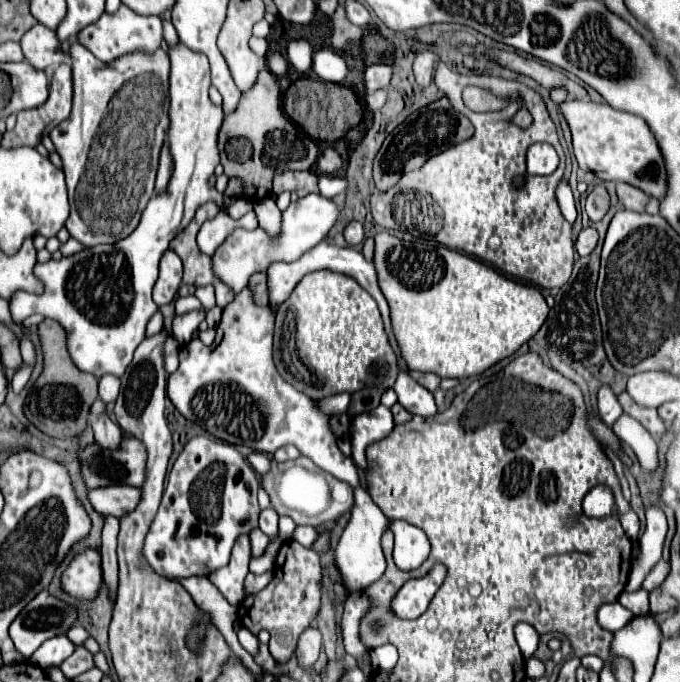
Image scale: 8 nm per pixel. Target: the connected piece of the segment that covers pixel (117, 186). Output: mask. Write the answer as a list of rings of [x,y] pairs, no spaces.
[[[73,43],[69,53],[73,63],[73,111],[51,133],[67,177],[71,215],[65,227],[85,247],[117,243],[135,231],[145,205],[153,197],[159,151],[169,129],[169,57],[159,49],[155,55],[135,53],[105,65],[79,43]]]

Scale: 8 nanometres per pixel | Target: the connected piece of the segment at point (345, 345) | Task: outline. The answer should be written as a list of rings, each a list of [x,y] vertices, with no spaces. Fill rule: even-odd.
[[[315,271],[305,275],[291,297],[277,309],[273,361],[279,375],[311,399],[325,399],[337,393],[355,393],[369,385],[393,387],[397,379],[397,359],[383,331],[383,321],[375,299],[351,277],[335,271]],[[291,335],[295,339],[295,357],[291,357]]]

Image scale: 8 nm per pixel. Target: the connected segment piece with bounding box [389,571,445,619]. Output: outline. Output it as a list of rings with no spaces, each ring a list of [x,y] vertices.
[[[429,573],[421,579],[409,579],[399,593],[393,597],[393,603],[389,605],[389,611],[397,619],[417,619],[437,593],[437,587],[441,587],[445,579],[445,573]]]

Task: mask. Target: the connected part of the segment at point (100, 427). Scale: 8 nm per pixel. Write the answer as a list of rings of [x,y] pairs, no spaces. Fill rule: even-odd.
[[[101,415],[97,419],[93,419],[91,423],[93,427],[93,433],[95,433],[95,443],[101,447],[101,449],[117,449],[121,445],[121,439],[123,439],[123,431],[121,427],[117,427],[117,423],[113,423],[107,415]]]

